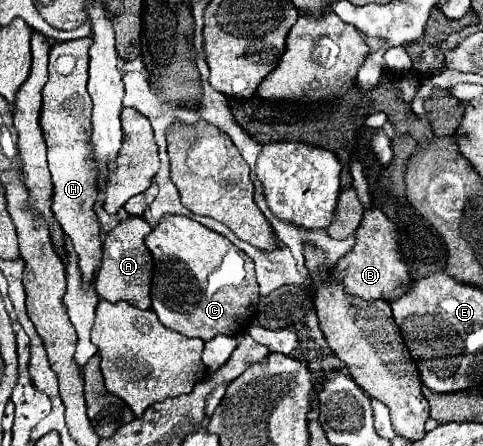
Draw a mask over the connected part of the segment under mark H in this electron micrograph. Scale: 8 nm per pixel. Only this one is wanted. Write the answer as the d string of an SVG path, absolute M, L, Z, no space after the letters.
M91 38L57 42L49 52L49 80L43 88L41 128L47 140L47 160L53 182L53 214L67 238L71 238L77 254L83 280L93 278L101 262L99 222L93 212L97 198L93 162L89 160L89 132L91 132L91 100L87 92L87 64Z

